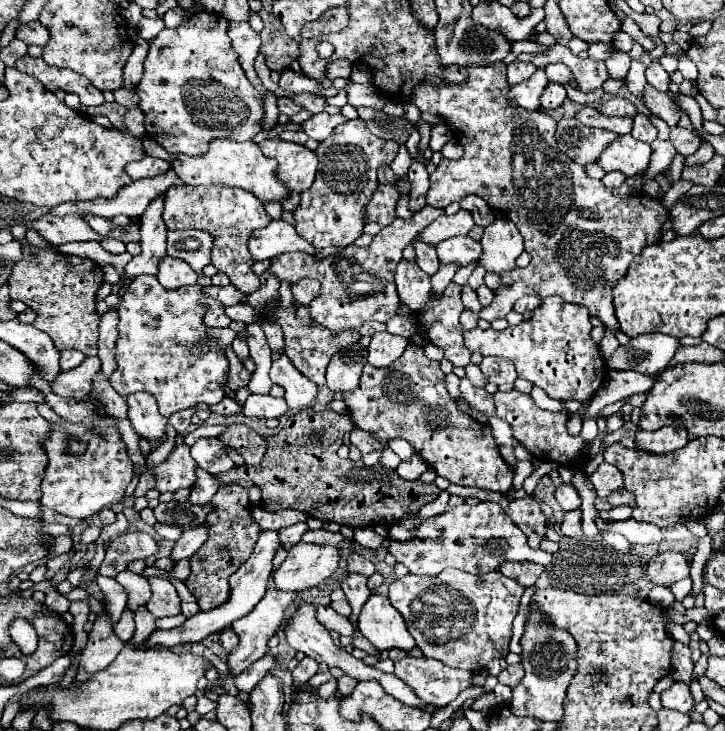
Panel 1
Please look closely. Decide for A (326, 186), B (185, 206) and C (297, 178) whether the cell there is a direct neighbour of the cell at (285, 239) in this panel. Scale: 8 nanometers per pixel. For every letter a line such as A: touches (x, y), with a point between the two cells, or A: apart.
A: touches (305, 239)
B: touches (251, 236)
C: apart

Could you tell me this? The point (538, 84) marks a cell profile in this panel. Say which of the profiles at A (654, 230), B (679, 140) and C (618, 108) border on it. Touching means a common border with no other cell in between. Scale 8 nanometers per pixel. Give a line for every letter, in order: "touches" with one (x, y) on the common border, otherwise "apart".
A: touches (519, 106)
B: apart
C: apart

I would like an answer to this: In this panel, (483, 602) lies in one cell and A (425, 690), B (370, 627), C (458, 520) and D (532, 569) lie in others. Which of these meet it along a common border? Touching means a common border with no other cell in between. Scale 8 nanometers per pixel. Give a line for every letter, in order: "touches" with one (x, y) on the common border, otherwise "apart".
A: touches (449, 666)
B: touches (403, 620)
C: touches (455, 568)
D: touches (512, 578)

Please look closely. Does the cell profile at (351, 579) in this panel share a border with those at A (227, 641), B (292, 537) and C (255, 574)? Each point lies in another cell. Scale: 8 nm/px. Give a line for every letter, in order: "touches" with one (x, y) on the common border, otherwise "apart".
A: apart
B: apart
C: apart

